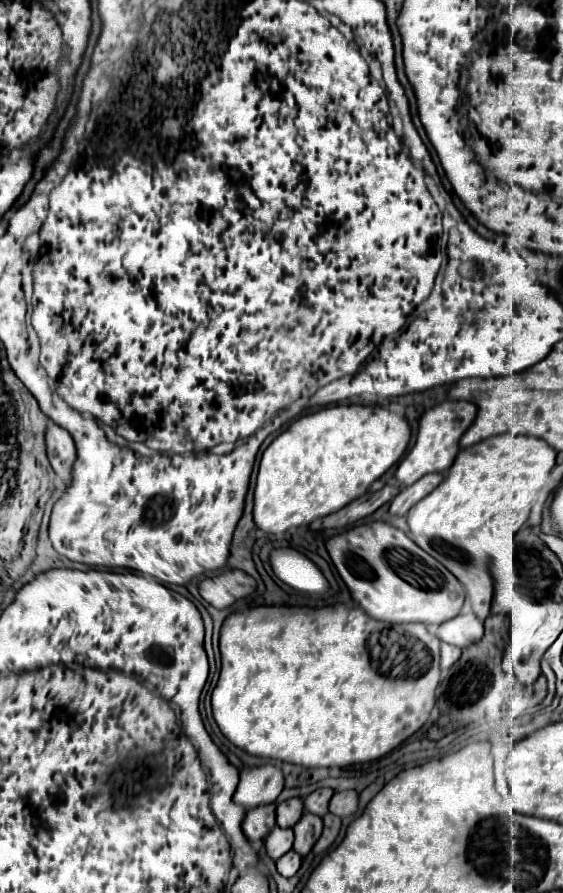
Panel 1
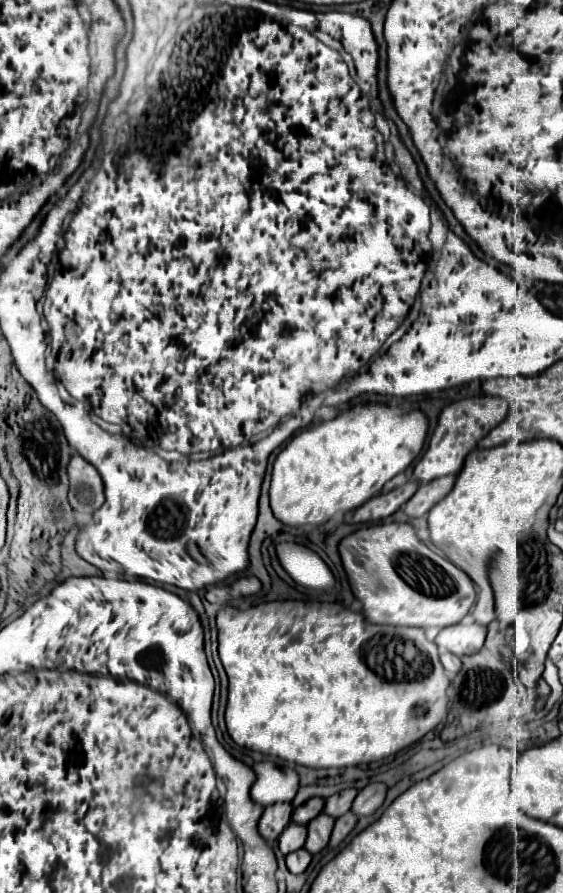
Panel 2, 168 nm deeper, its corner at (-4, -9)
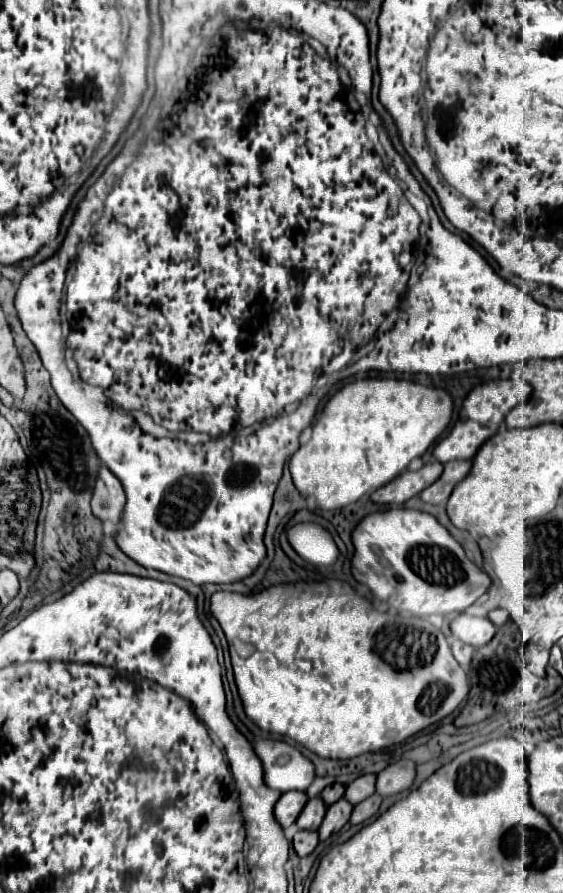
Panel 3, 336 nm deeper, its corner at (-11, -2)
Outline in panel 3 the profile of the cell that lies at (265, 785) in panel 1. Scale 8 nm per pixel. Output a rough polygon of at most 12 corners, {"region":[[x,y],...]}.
{"region":[[257,740],[267,786],[307,790],[313,762],[287,742]]}

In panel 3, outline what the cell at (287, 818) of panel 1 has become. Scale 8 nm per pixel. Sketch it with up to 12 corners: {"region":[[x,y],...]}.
{"region":[[335,782],[321,792],[327,806],[341,800],[345,784]]}

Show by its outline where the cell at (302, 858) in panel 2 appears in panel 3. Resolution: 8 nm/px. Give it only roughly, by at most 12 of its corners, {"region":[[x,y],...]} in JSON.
{"region":[[299,830],[293,848],[299,856],[315,850],[319,838],[315,830]]}

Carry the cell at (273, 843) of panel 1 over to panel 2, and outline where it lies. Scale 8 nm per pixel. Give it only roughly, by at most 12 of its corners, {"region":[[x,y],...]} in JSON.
{"region":[[288,825],[278,847],[282,855],[304,847],[306,827]]}

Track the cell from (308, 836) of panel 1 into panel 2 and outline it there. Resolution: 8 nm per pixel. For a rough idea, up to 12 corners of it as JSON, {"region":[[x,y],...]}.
{"region":[[324,815],[308,823],[304,849],[312,855],[328,845],[334,819]]}

